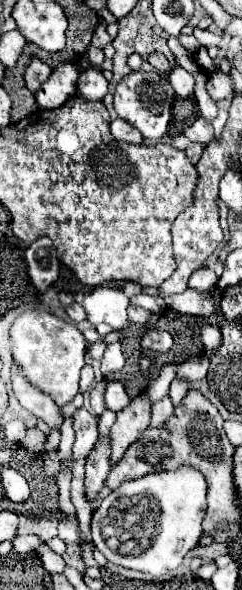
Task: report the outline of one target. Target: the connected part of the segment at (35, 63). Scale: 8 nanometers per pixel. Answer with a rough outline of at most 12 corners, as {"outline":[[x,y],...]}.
{"outline":[[31,58],[25,86],[37,92],[51,74],[51,66]]}

